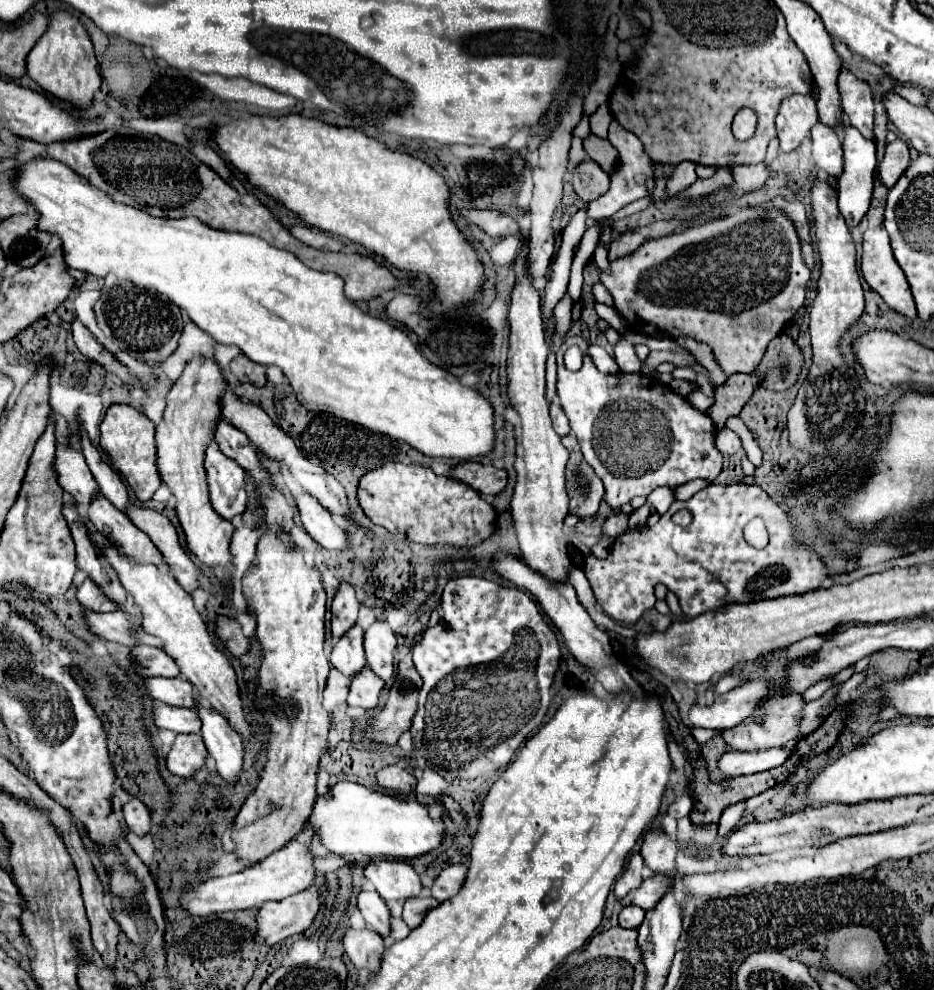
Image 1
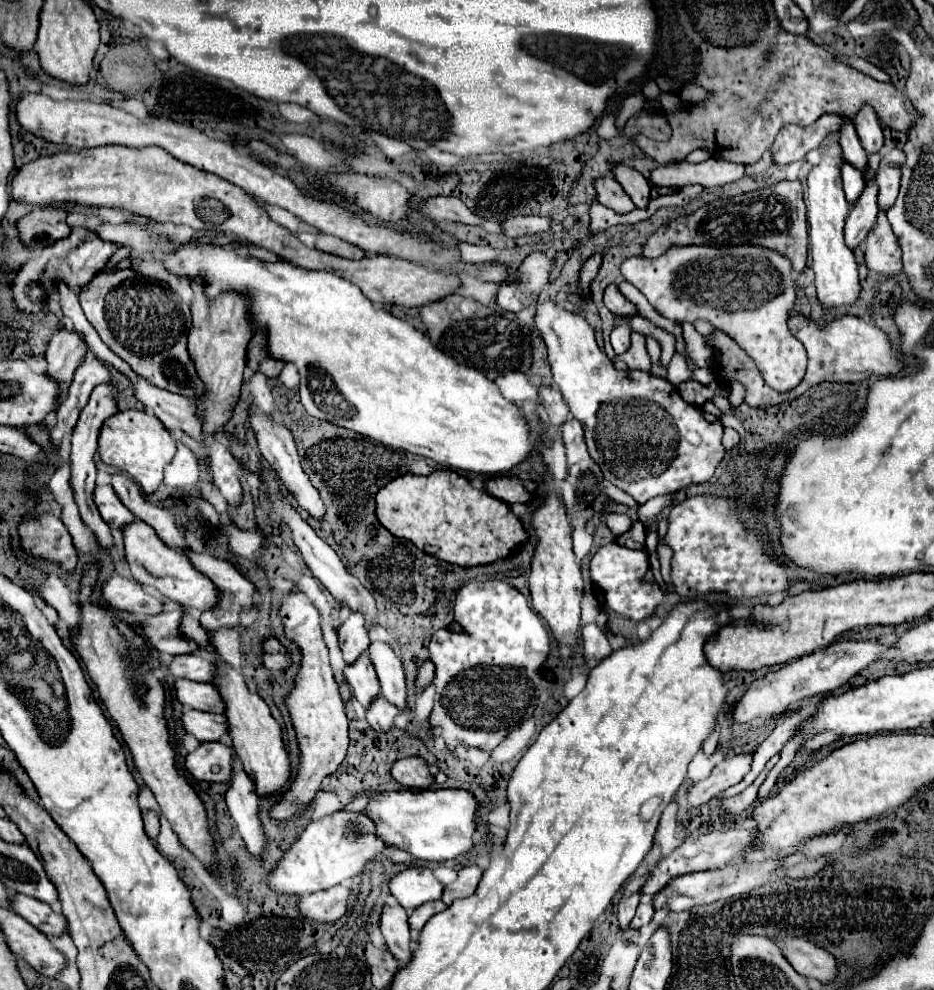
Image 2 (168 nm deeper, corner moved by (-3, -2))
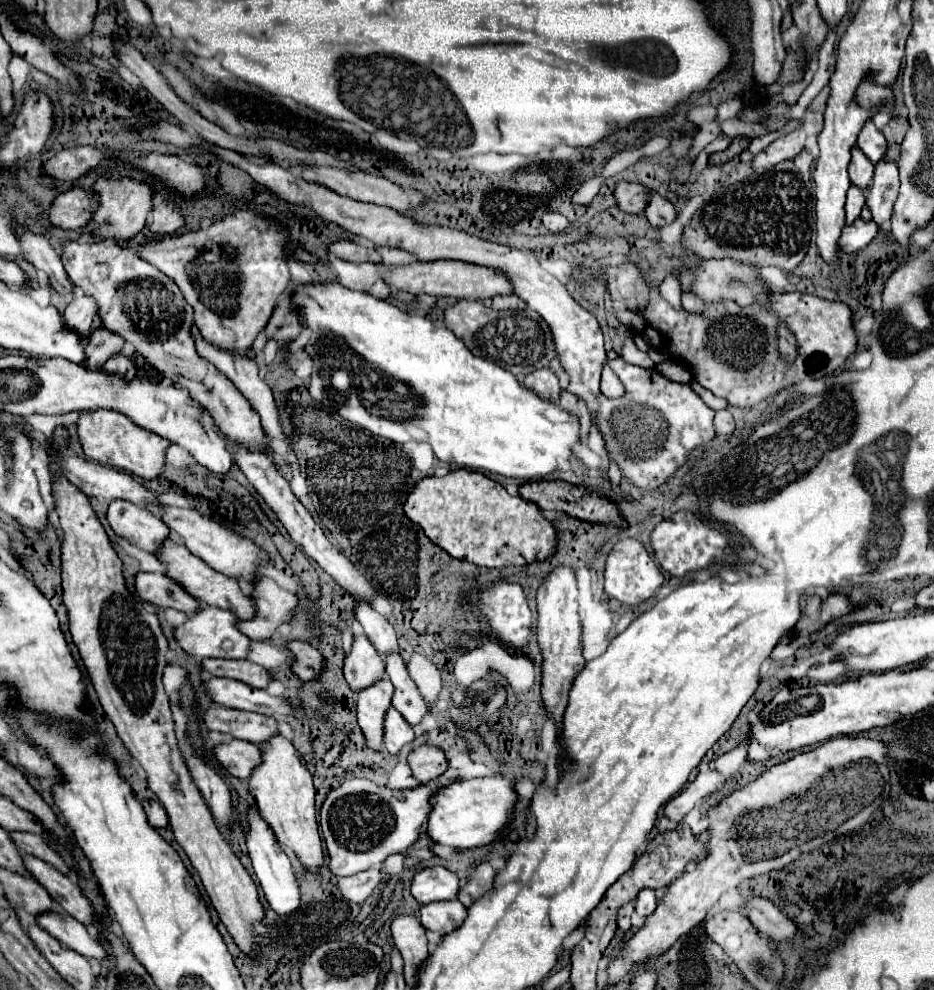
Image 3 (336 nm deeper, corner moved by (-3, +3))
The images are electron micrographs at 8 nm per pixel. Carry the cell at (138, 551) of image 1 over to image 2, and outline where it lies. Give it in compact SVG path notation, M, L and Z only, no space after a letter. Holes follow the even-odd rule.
M135 521L135 525L129 525L123 529L123 541L125 541L125 555L131 567L133 577L149 587L155 587L165 599L175 601L179 605L185 605L193 611L207 611L213 609L219 603L219 589L213 585L211 579L207 579L203 573L199 573L189 557L185 553L179 553L165 545L153 527L149 527L143 521Z

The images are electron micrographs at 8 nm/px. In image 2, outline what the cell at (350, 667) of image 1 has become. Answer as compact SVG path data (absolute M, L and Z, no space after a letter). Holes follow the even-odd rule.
M363 653L363 657L359 657L355 665L347 665L343 673L353 689L355 699L363 705L363 709L369 709L369 705L381 695L381 685L369 655Z

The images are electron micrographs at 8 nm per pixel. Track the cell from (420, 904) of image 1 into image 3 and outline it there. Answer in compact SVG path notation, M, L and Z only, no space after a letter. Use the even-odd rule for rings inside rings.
M447 900L447 902L431 902L421 906L421 924L427 930L447 934L461 926L465 920L467 910L459 900Z

